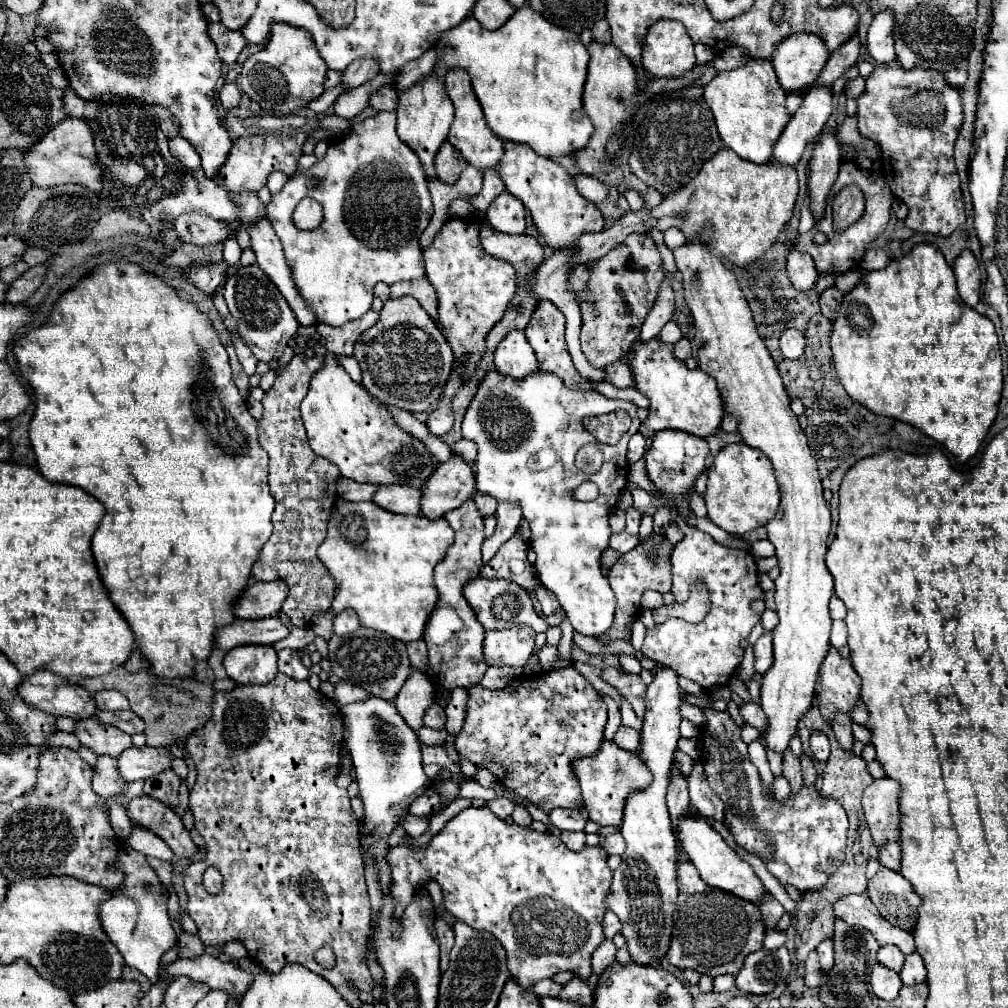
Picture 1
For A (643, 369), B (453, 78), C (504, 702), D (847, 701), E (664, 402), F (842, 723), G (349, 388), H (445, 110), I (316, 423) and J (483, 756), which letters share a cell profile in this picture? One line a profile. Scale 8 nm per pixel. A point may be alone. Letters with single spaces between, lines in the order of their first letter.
A E
B
C J
D
F
G I
H

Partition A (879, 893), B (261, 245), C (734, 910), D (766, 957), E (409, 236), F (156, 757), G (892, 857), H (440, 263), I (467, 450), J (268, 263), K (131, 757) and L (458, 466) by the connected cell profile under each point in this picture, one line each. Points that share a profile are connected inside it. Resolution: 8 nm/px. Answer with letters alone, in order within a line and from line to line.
A
B J
C
D
E
F K
G
H
I
L

